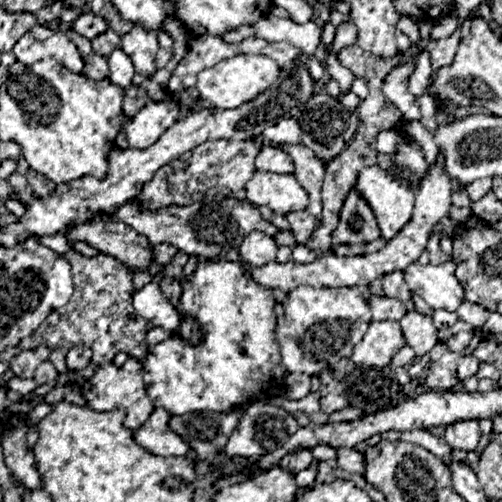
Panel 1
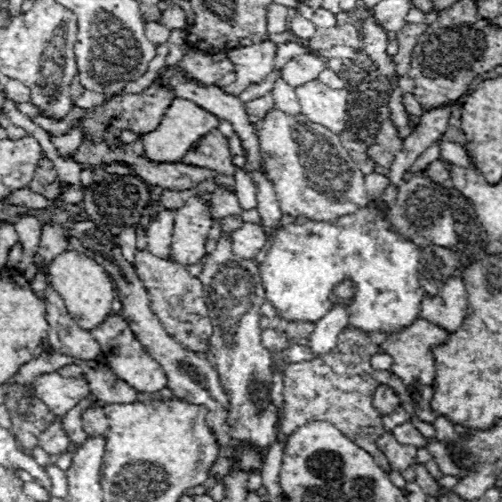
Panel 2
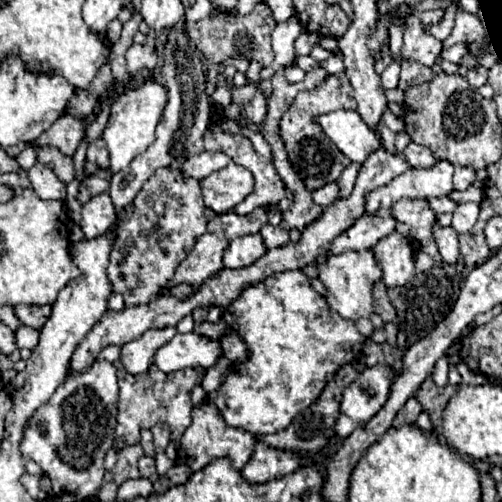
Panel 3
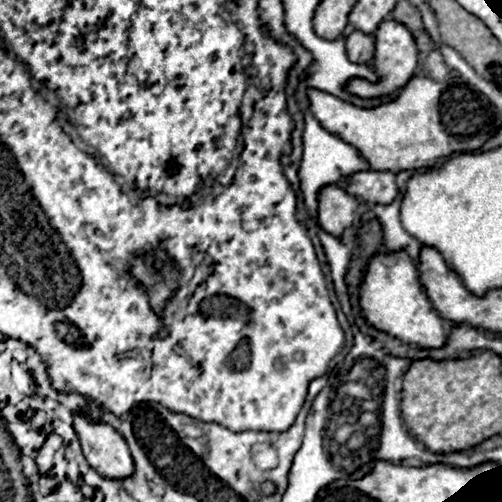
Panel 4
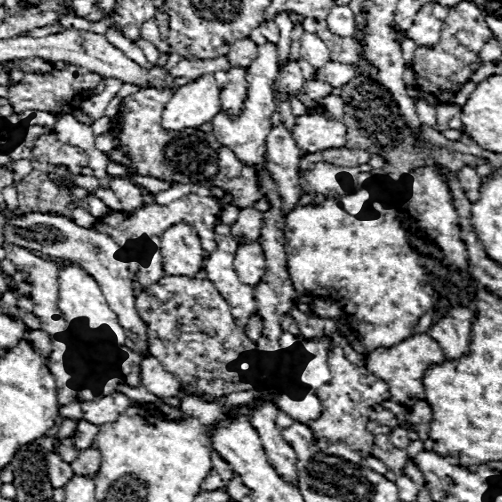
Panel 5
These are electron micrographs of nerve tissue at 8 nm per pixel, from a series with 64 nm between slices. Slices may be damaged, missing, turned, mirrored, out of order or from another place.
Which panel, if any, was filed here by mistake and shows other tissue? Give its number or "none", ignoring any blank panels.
4

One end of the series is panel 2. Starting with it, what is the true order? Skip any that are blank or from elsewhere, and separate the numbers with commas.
2, 1, 3, 5

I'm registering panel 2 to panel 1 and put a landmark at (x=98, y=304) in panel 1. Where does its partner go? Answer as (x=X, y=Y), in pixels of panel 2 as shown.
(x=328, y=393)

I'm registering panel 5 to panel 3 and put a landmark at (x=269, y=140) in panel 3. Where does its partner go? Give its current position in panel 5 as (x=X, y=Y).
(x=158, y=188)

